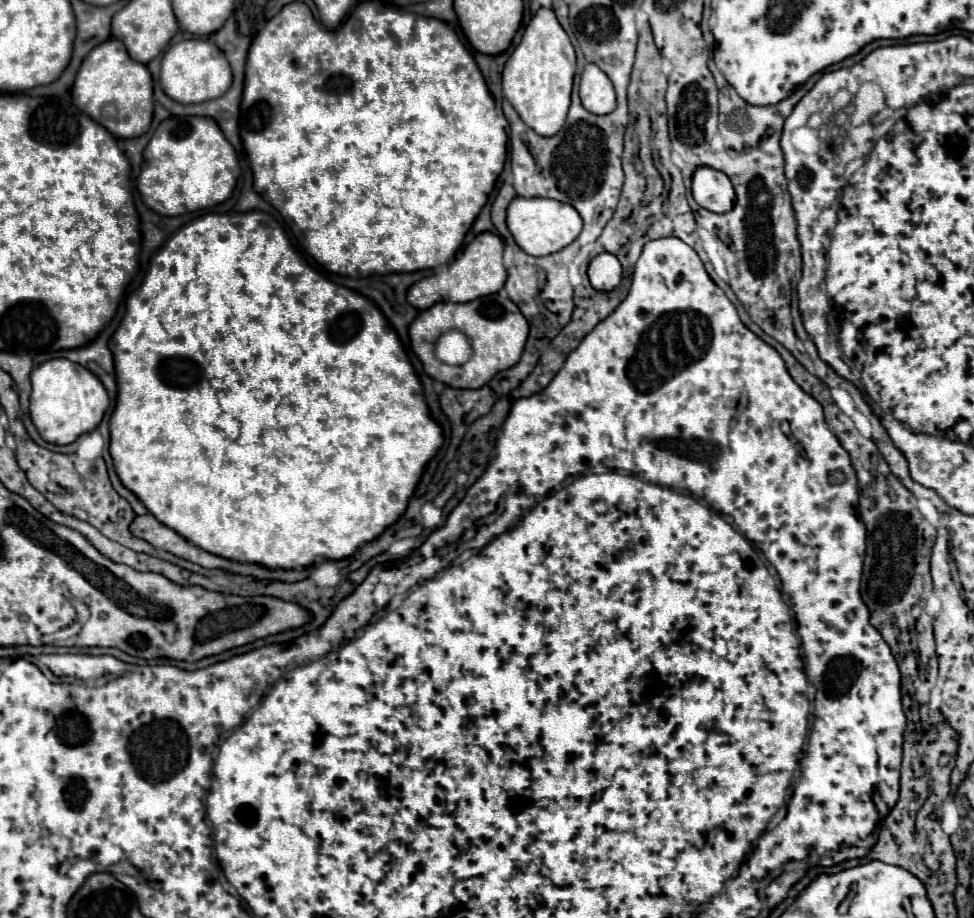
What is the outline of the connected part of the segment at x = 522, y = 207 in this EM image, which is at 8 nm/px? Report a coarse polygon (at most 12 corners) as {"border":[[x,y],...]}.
{"border":[[515,197],[507,227],[527,255],[551,255],[581,233],[561,201]]}

